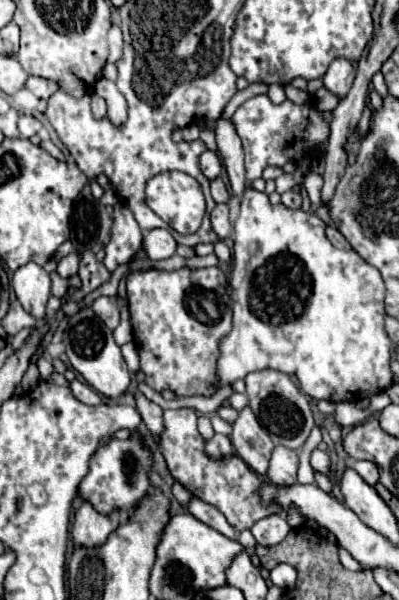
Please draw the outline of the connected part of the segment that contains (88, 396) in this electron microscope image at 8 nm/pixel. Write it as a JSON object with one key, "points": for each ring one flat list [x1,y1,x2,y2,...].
{"points":[[72,380,70,386,72,386,74,396,76,396,80,402,90,404,90,406,94,406,94,404,102,404,102,396,100,396,94,388,90,388,88,384,84,384,84,382,80,382,80,380]]}

